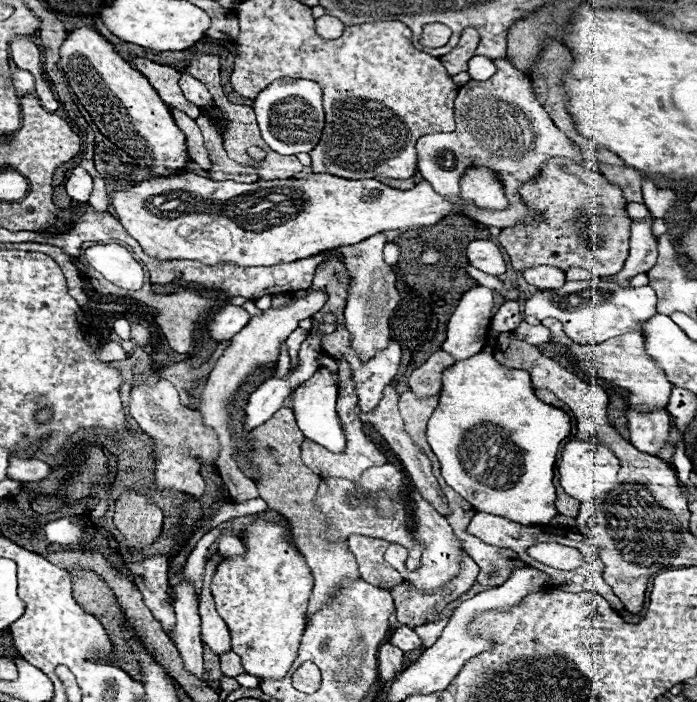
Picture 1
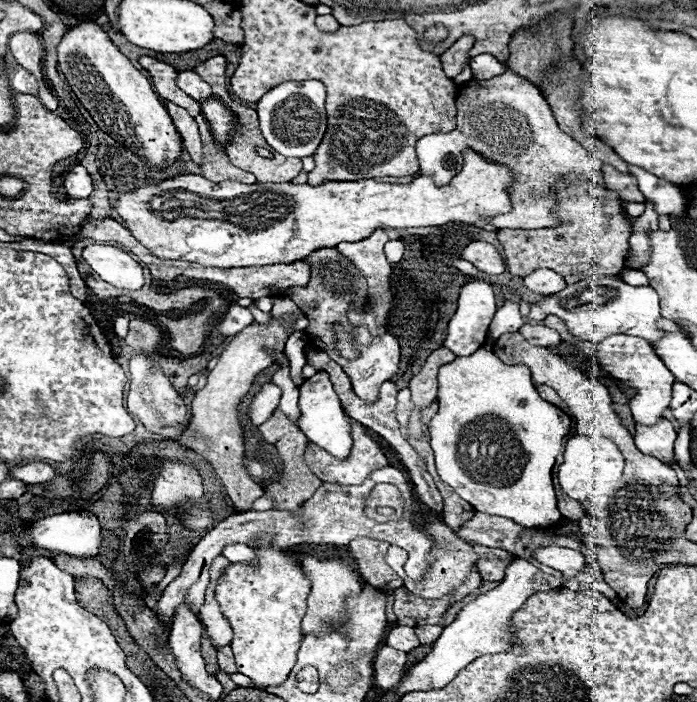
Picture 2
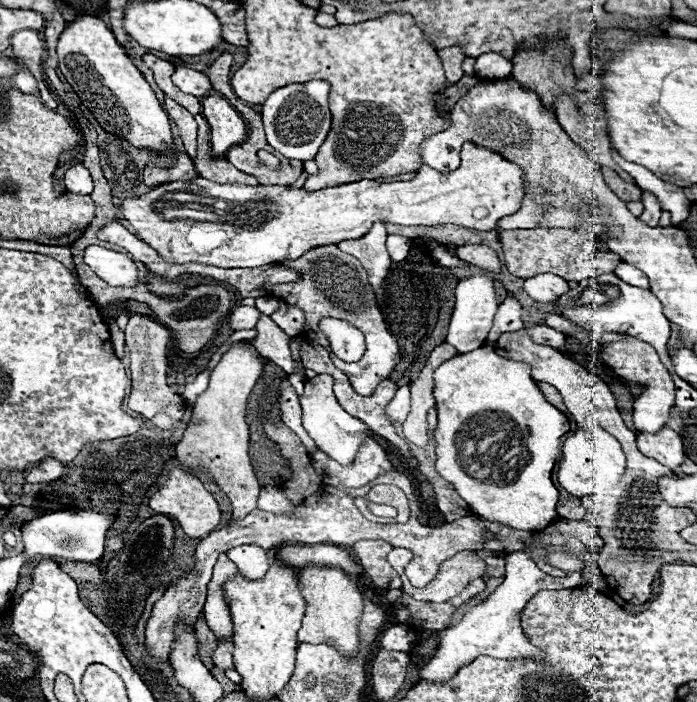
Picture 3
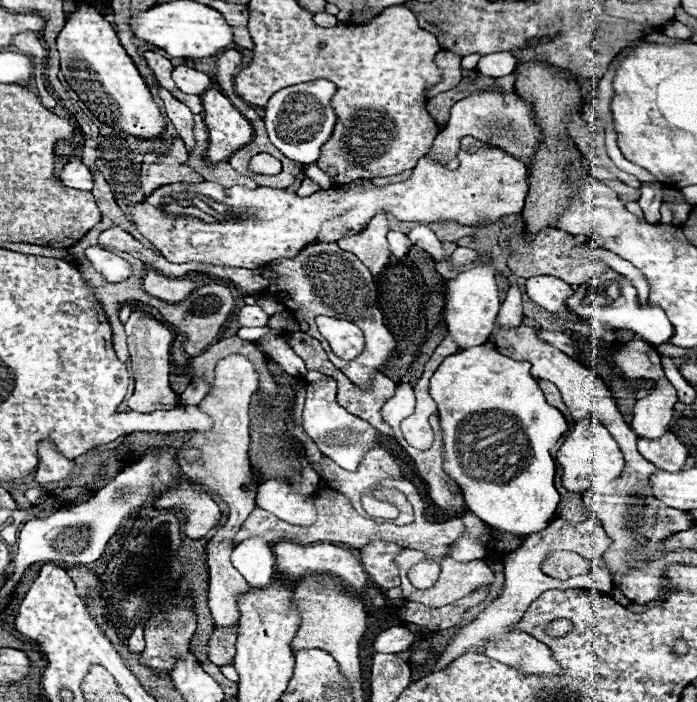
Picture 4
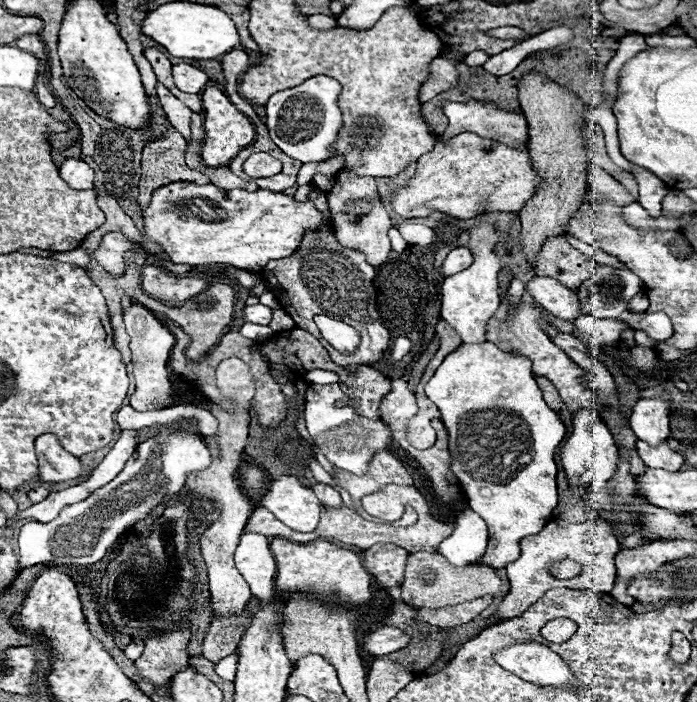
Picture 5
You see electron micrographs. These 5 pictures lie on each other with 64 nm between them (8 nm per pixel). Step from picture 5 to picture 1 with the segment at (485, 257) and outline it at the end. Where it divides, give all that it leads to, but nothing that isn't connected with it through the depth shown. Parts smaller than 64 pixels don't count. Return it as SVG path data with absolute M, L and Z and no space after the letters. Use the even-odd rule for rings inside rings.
M476 286L468 290L454 310L442 350L454 360L466 360L478 354L486 344L486 332L492 318L492 290Z

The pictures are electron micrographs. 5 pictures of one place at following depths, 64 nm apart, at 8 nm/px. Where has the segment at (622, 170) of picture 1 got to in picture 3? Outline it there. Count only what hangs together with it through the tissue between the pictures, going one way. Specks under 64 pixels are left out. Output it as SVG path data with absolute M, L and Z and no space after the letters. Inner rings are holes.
M602 168L602 174L604 174L604 180L606 184L610 186L610 190L624 202L636 202L636 200L642 200L642 190L636 186L636 184L630 184L626 180L622 180L614 170L610 168Z

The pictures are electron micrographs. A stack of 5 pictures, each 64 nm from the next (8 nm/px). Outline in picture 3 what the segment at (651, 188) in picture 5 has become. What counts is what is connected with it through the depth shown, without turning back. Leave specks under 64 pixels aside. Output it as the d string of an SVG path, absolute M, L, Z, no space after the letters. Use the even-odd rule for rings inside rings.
M644 192L642 204L644 204L644 212L642 212L642 216L638 216L638 220L642 220L648 226L658 226L658 218L662 212L658 206L658 200L654 196L650 196L650 192Z

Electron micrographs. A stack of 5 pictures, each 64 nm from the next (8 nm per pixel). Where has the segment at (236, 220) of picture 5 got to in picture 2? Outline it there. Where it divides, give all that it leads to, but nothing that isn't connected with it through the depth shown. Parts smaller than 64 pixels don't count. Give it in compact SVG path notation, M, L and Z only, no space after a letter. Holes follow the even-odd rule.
M472 150L464 152L464 168L460 174L452 178L452 184L446 188L436 188L430 176L418 176L412 184L382 184L376 180L358 180L358 182L322 182L318 186L310 184L292 184L292 182L256 182L256 184L240 184L240 182L210 182L198 174L178 174L170 180L162 180L158 184L146 184L128 194L118 196L114 208L118 216L124 220L126 228L132 236L146 246L154 256L162 260L186 260L198 262L204 266L220 266L220 268L244 268L244 266L268 266L268 264L292 264L310 256L320 248L336 248L340 242L358 242L370 236L378 228L420 228L420 226L442 226L448 222L464 222L482 230L496 232L496 228L484 222L490 216L510 212L508 188L512 182L512 172L506 166L486 162ZM166 190L188 190L196 192L202 198L210 200L240 200L240 224L232 224L228 220L204 220L182 216L178 220L164 220L150 208L150 200L154 196L162 196Z

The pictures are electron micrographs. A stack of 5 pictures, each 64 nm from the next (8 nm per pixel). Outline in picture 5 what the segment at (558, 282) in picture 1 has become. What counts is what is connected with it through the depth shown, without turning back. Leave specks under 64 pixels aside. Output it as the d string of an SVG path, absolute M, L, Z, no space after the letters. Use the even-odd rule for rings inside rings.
M534 276L530 282L526 282L526 290L530 292L536 304L540 304L546 312L554 314L556 318L574 320L582 316L576 292L566 288L558 280L552 280L548 276Z

